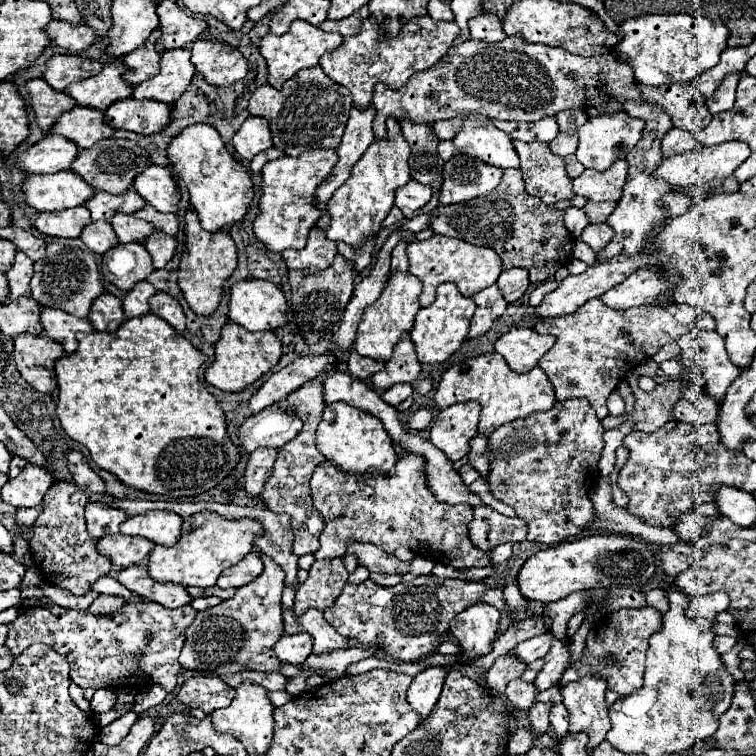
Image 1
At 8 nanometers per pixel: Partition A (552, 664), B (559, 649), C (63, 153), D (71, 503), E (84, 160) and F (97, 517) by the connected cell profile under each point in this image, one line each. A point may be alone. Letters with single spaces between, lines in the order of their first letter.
A B
C
D
E
F

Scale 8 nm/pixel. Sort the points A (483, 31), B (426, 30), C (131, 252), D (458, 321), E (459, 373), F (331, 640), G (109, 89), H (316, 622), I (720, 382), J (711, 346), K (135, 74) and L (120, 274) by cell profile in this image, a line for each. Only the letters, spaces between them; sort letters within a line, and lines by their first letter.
A
B
C L
D
E
F H
G
I J
K

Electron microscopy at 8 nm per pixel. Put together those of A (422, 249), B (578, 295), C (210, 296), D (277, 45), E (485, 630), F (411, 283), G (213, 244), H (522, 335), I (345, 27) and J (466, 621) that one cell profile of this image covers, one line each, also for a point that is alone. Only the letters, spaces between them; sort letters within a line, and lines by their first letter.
A
B
C G
D
E J
F
H
I

